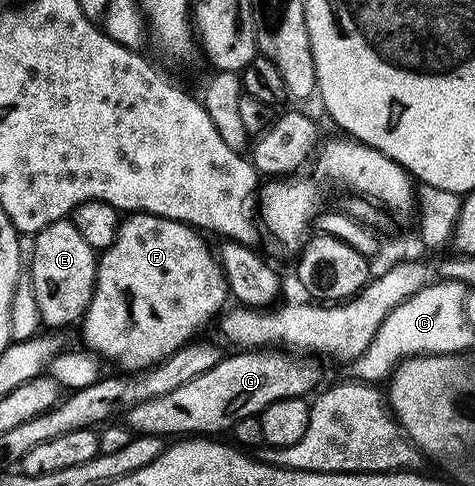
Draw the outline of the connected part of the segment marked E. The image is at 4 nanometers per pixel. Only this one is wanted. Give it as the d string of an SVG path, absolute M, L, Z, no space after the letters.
M72 220L52 222L35 235L33 263L28 263L27 274L33 277L31 293L37 301L37 316L49 326L69 326L72 322L80 323L85 310L93 299L93 285L97 279L98 255L83 240Z

